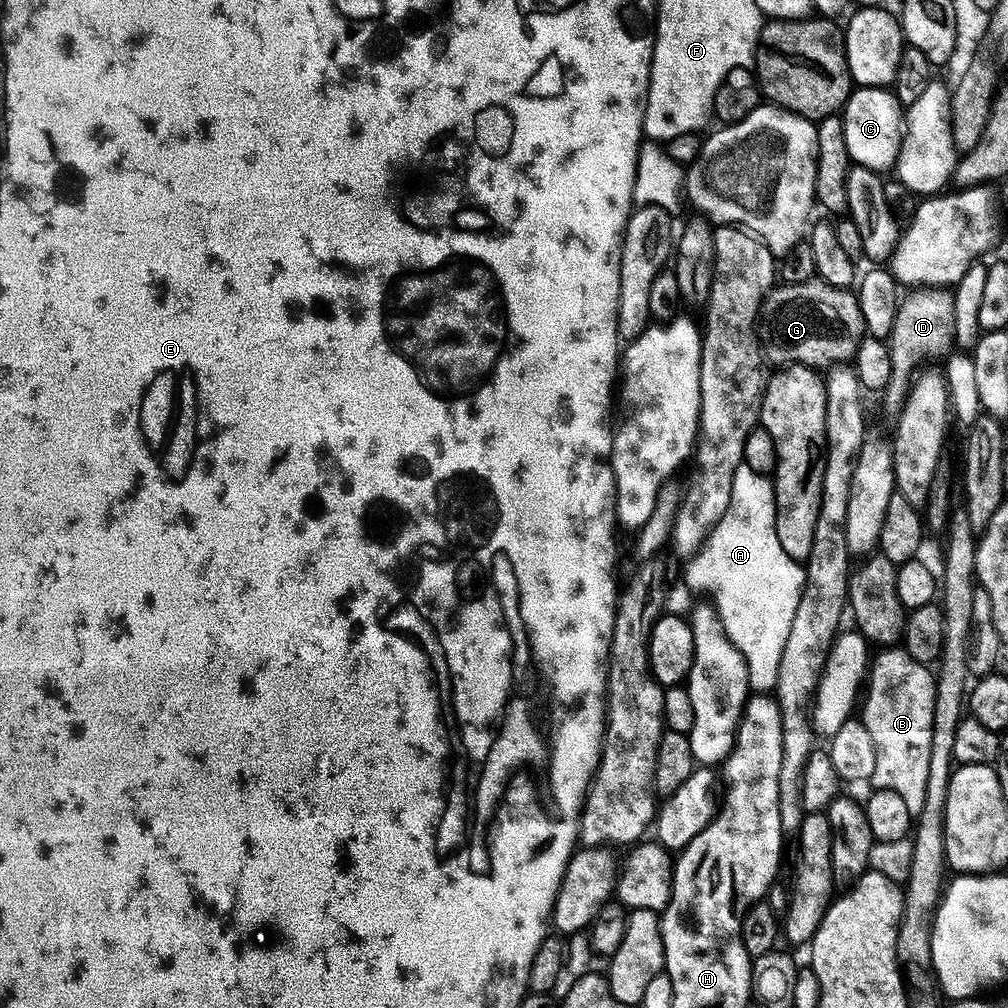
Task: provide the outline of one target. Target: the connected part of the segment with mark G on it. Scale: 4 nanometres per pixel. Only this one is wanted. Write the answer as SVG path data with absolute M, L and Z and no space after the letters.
M819 278L773 287L762 302L760 317L756 320L760 351L769 365L776 364L772 366L807 364L824 370L835 362L851 361L865 335L855 291L835 288Z

